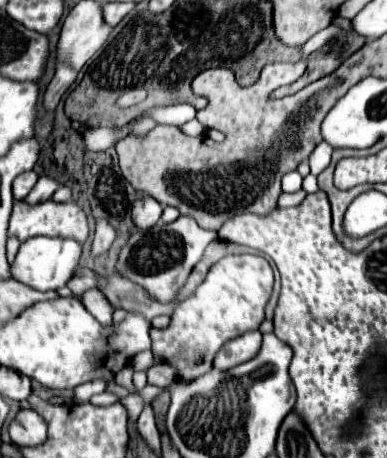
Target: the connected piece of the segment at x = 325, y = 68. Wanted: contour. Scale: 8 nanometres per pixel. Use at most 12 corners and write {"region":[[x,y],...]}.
{"region":[[335,16],[341,34],[309,54],[297,82],[277,88],[269,98],[295,94],[301,86],[337,70],[365,38],[347,18]]}

